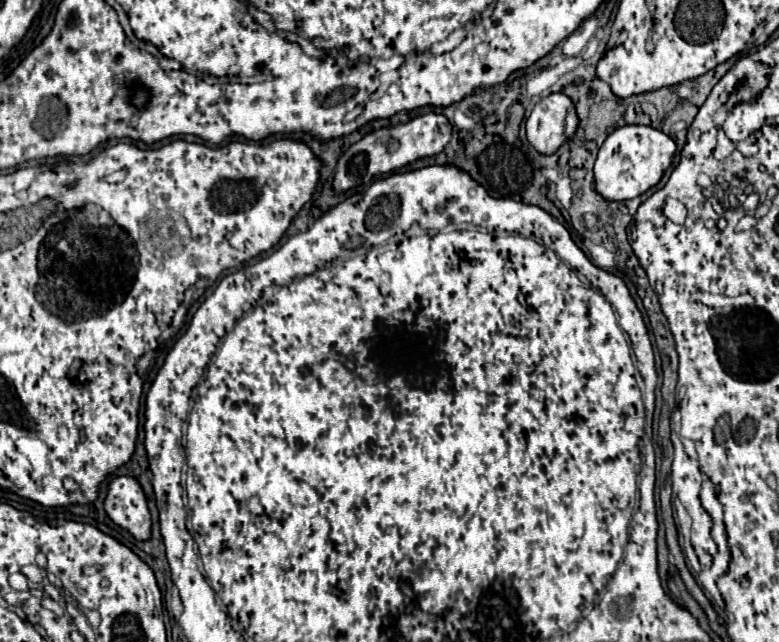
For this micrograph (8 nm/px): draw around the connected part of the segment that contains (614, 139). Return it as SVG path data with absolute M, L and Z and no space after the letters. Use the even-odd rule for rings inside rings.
M622 126L616 128L602 144L596 164L594 164L594 178L596 178L596 190L606 200L630 200L638 198L646 190L654 188L664 172L672 166L676 154L676 142L652 128L652 126Z

